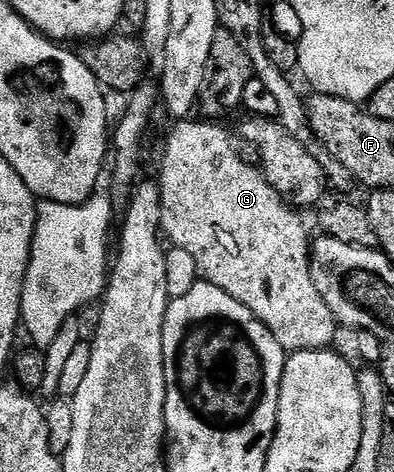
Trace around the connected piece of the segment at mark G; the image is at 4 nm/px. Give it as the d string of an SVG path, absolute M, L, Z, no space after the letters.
M182 122L177 125L178 130L171 134L166 149L162 152L162 170L158 174L159 178L156 178L158 186L162 189L162 232L165 235L170 235L171 241L169 243L173 247L180 250L188 250L188 254L192 254L194 267L200 273L201 279L205 283L232 294L232 298L236 298L236 302L248 306L248 310L252 310L252 314L256 314L256 318L260 322L264 322L264 326L275 336L280 342L280 346L286 349L287 353L329 349L333 345L330 343L337 338L338 332L340 333L340 325L335 320L332 310L328 310L324 298L320 298L320 290L316 290L314 269L310 267L312 236L306 233L305 222L297 216L299 213L268 183L261 171L251 161L250 165L238 153L239 145L236 143L236 140L236 145L234 145L233 138L224 129L217 128L219 125L214 122L190 123Z

